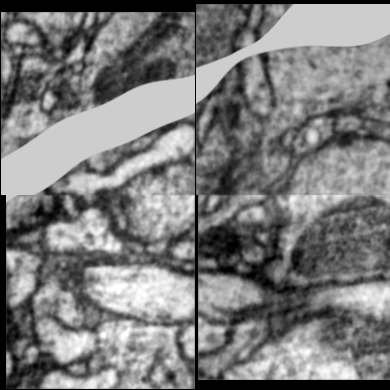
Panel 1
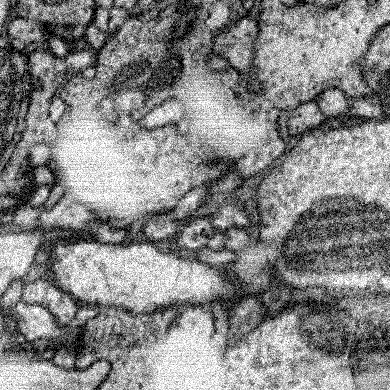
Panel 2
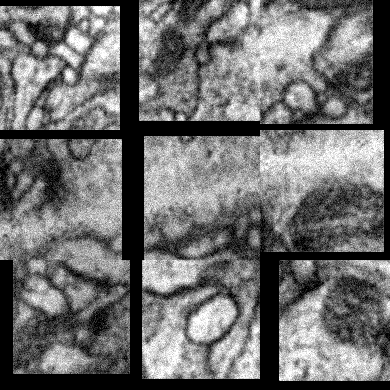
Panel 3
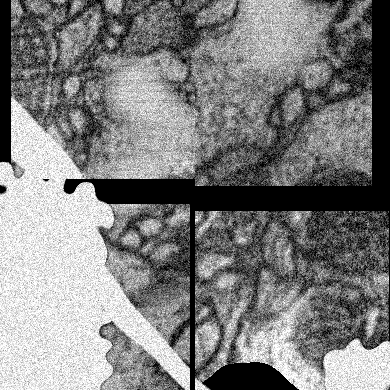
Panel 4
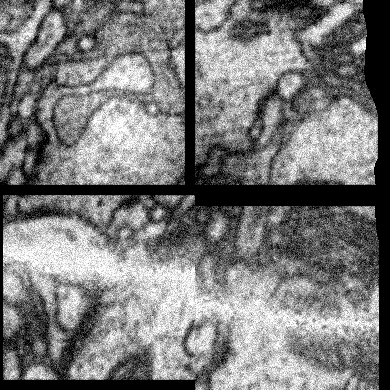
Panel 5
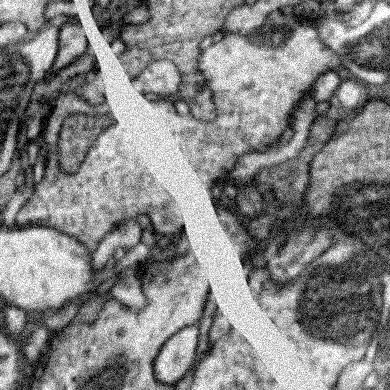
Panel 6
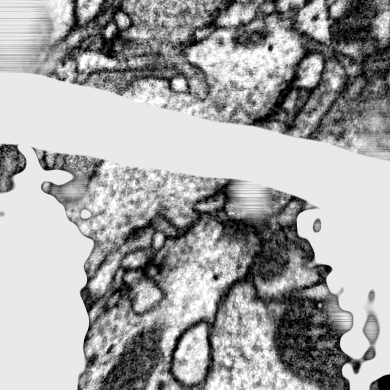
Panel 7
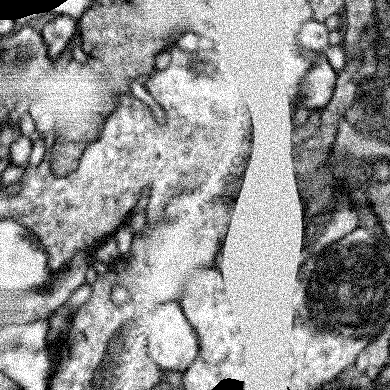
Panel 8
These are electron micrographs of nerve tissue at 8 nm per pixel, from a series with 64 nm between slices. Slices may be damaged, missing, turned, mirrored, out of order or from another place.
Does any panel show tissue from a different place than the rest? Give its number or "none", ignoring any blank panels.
none

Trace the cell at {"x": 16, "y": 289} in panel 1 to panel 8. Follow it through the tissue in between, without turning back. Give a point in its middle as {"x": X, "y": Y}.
{"x": 213, "y": 108}

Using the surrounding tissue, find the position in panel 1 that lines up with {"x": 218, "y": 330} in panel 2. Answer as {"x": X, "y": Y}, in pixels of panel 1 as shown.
{"x": 230, "y": 338}

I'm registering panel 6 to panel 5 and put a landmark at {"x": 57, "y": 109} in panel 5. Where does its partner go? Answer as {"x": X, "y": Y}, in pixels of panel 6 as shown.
{"x": 66, "y": 130}

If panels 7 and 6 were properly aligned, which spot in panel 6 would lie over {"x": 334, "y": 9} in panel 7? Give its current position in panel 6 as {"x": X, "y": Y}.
{"x": 344, "y": 27}

